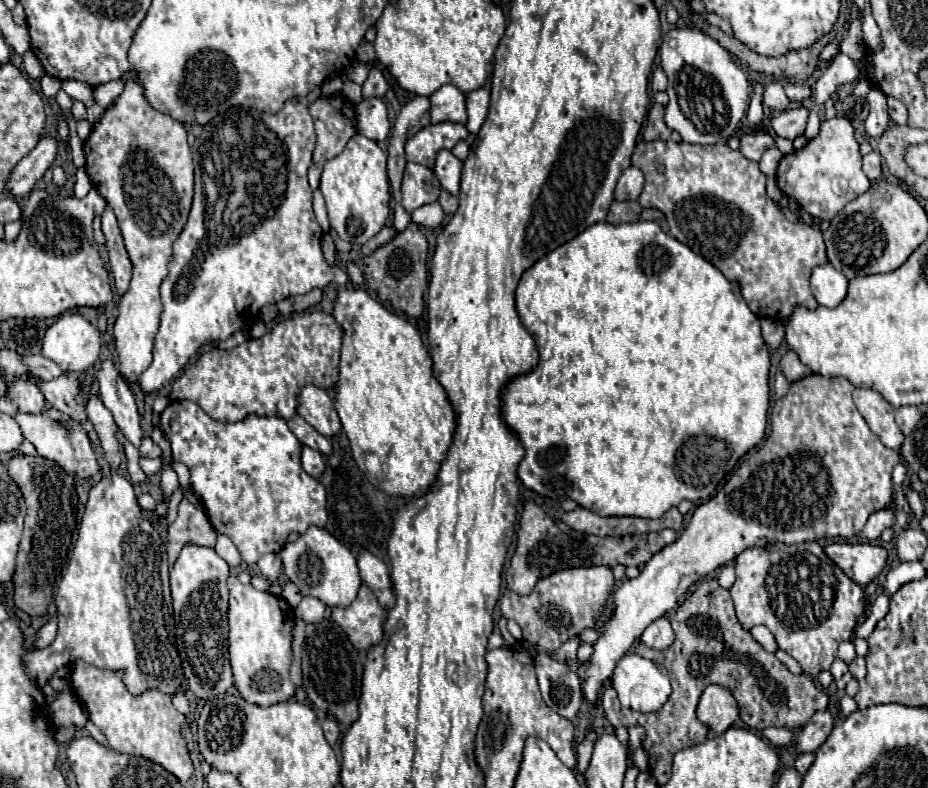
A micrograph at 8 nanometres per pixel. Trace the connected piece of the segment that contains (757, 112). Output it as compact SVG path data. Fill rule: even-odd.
M755 84L755 92L751 96L751 104L749 104L749 110L747 110L747 122L749 122L749 126L757 126L763 120L761 92L763 92L763 86L761 84Z

